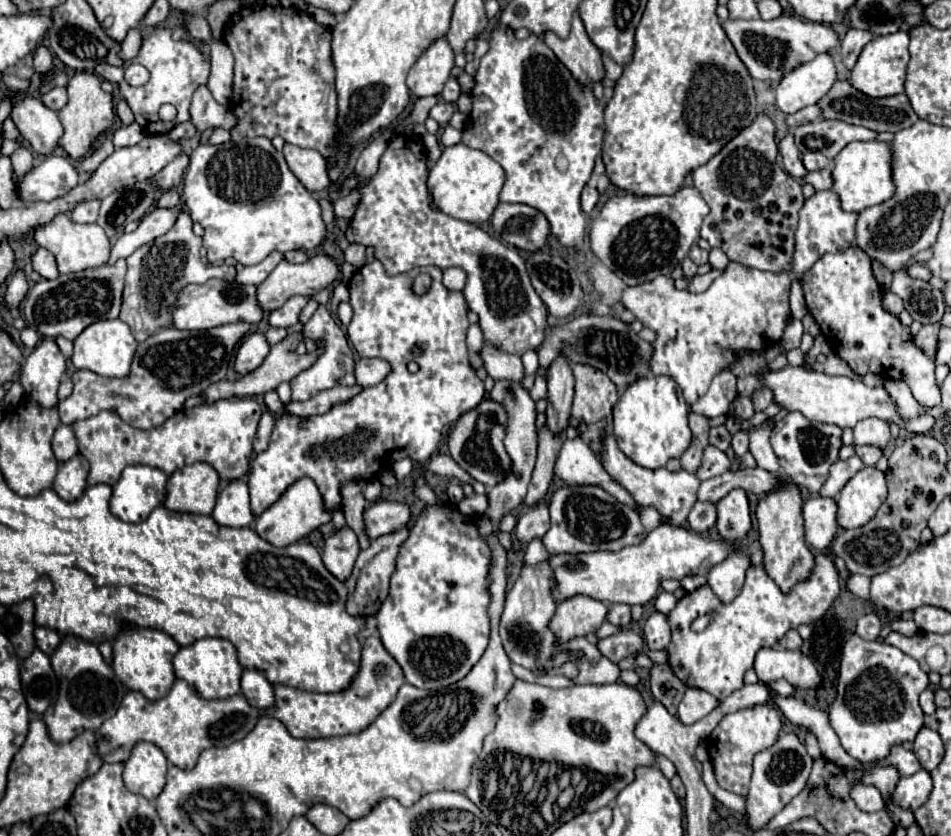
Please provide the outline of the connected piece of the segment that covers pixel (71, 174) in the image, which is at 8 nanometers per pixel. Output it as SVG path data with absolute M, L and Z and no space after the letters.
M46 156L32 172L28 172L18 182L18 192L22 200L56 200L66 196L80 182L78 172L70 158Z

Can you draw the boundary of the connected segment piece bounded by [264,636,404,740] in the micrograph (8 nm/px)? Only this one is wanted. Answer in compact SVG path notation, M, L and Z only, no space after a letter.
M368 636L362 646L362 666L348 690L336 694L320 694L276 684L274 706L266 708L264 714L276 716L276 720L284 720L284 726L288 728L288 732L292 732L292 736L304 736L306 740L324 736L344 736L348 732L360 732L368 724L372 724L372 720L396 698L396 692L402 684L402 668L386 652L378 636Z

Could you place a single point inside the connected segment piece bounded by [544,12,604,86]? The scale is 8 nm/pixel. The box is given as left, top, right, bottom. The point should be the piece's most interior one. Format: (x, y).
(577, 52)

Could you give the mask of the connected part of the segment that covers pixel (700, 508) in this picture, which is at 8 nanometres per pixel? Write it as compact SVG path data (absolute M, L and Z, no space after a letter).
M696 502L688 516L688 526L700 534L706 534L714 524L716 524L716 504Z

